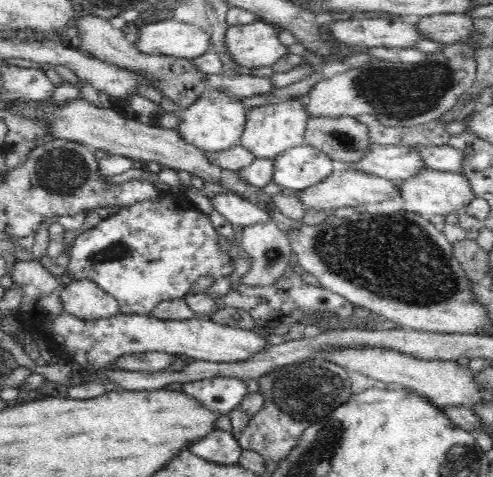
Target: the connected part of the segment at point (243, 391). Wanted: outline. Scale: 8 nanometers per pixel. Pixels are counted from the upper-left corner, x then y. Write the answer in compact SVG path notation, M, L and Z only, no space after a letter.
M229 376L181 383L180 391L198 400L205 408L226 414L235 409L241 399L249 394L245 380Z

